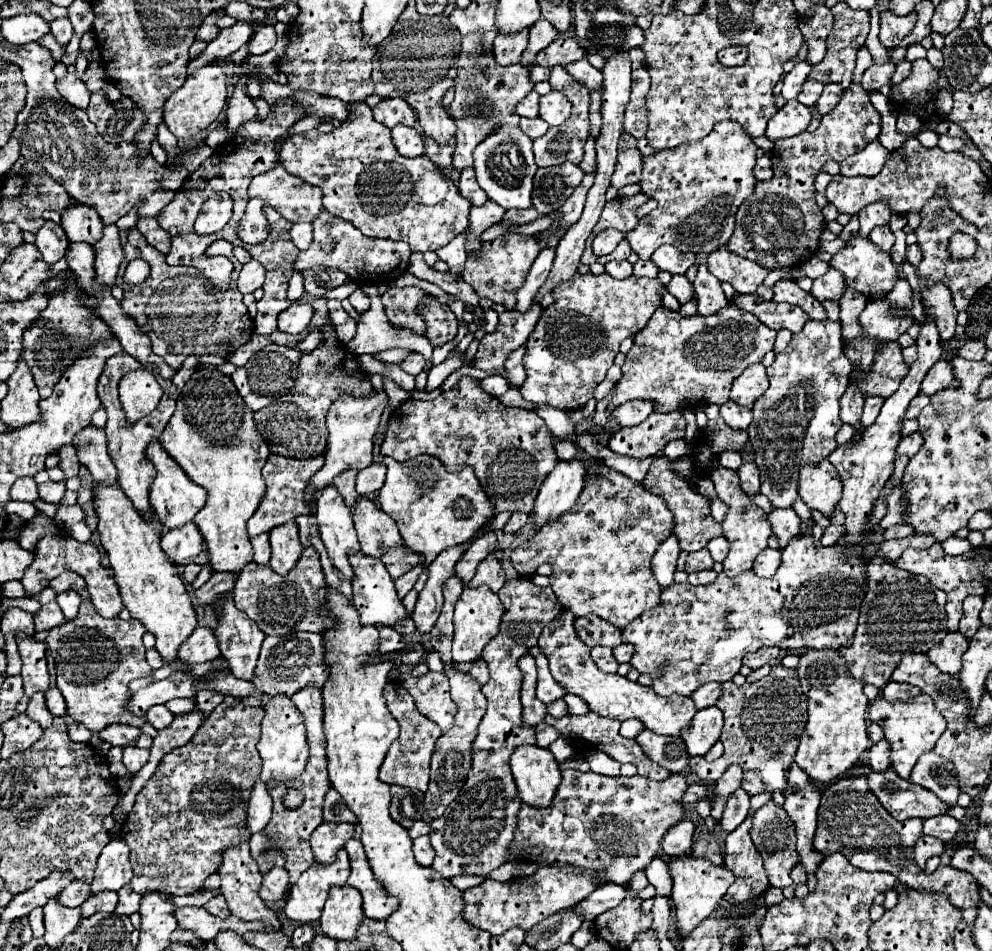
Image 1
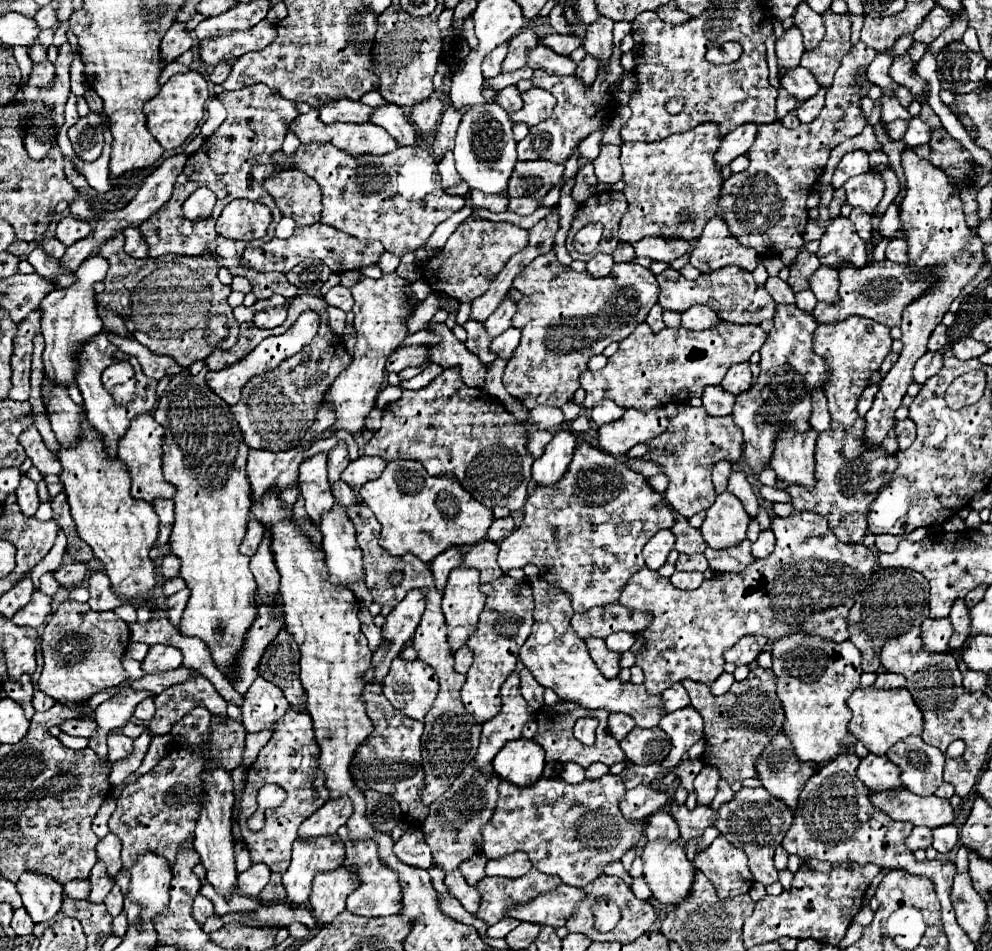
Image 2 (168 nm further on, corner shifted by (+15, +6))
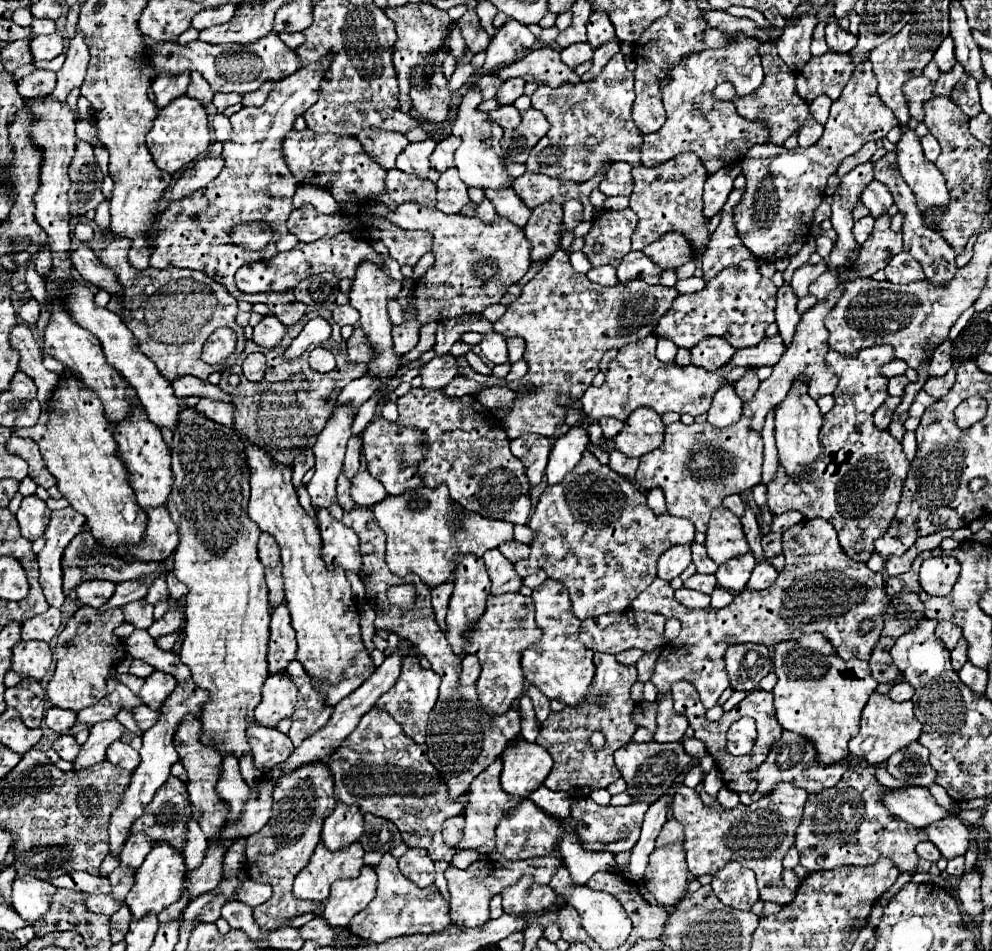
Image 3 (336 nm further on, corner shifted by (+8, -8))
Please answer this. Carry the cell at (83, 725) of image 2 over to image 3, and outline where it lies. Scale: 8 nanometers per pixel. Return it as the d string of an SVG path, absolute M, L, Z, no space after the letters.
M64 734L64 736L58 736L58 738L56 738L54 750L60 754L60 758L64 758L64 760L74 760L76 754L80 754L82 746L76 742L74 736Z

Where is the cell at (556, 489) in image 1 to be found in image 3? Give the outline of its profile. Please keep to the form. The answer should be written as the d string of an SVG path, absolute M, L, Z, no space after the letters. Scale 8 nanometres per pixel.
M578 426L570 428L568 434L556 438L552 452L550 452L548 468L546 468L548 484L558 484L560 480L564 480L566 474L570 474L576 468L588 442L590 442L588 432Z

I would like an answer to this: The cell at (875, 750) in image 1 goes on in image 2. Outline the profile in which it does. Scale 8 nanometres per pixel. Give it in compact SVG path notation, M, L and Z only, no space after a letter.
M869 754L867 758L863 758L857 770L857 778L875 794L903 788L899 776L901 770L893 766L887 756L877 756L877 754Z

